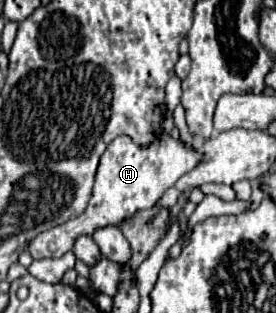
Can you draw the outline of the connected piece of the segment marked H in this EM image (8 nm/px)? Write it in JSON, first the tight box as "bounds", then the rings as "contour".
{"bounds":[28,133,200,259],"contour":[[[162,133],[152,145],[146,147],[136,145],[130,137],[116,137],[100,157],[92,197],[86,211],[78,219],[70,219],[36,235],[28,243],[32,259],[40,259],[40,249],[44,251],[44,257],[58,257],[62,255],[62,249],[72,249],[74,239],[80,233],[94,233],[100,227],[118,225],[122,219],[134,215],[136,211],[156,205],[166,189],[170,189],[184,173],[192,171],[198,163],[200,153],[194,147],[182,143],[180,139],[172,139],[166,133]]]}

